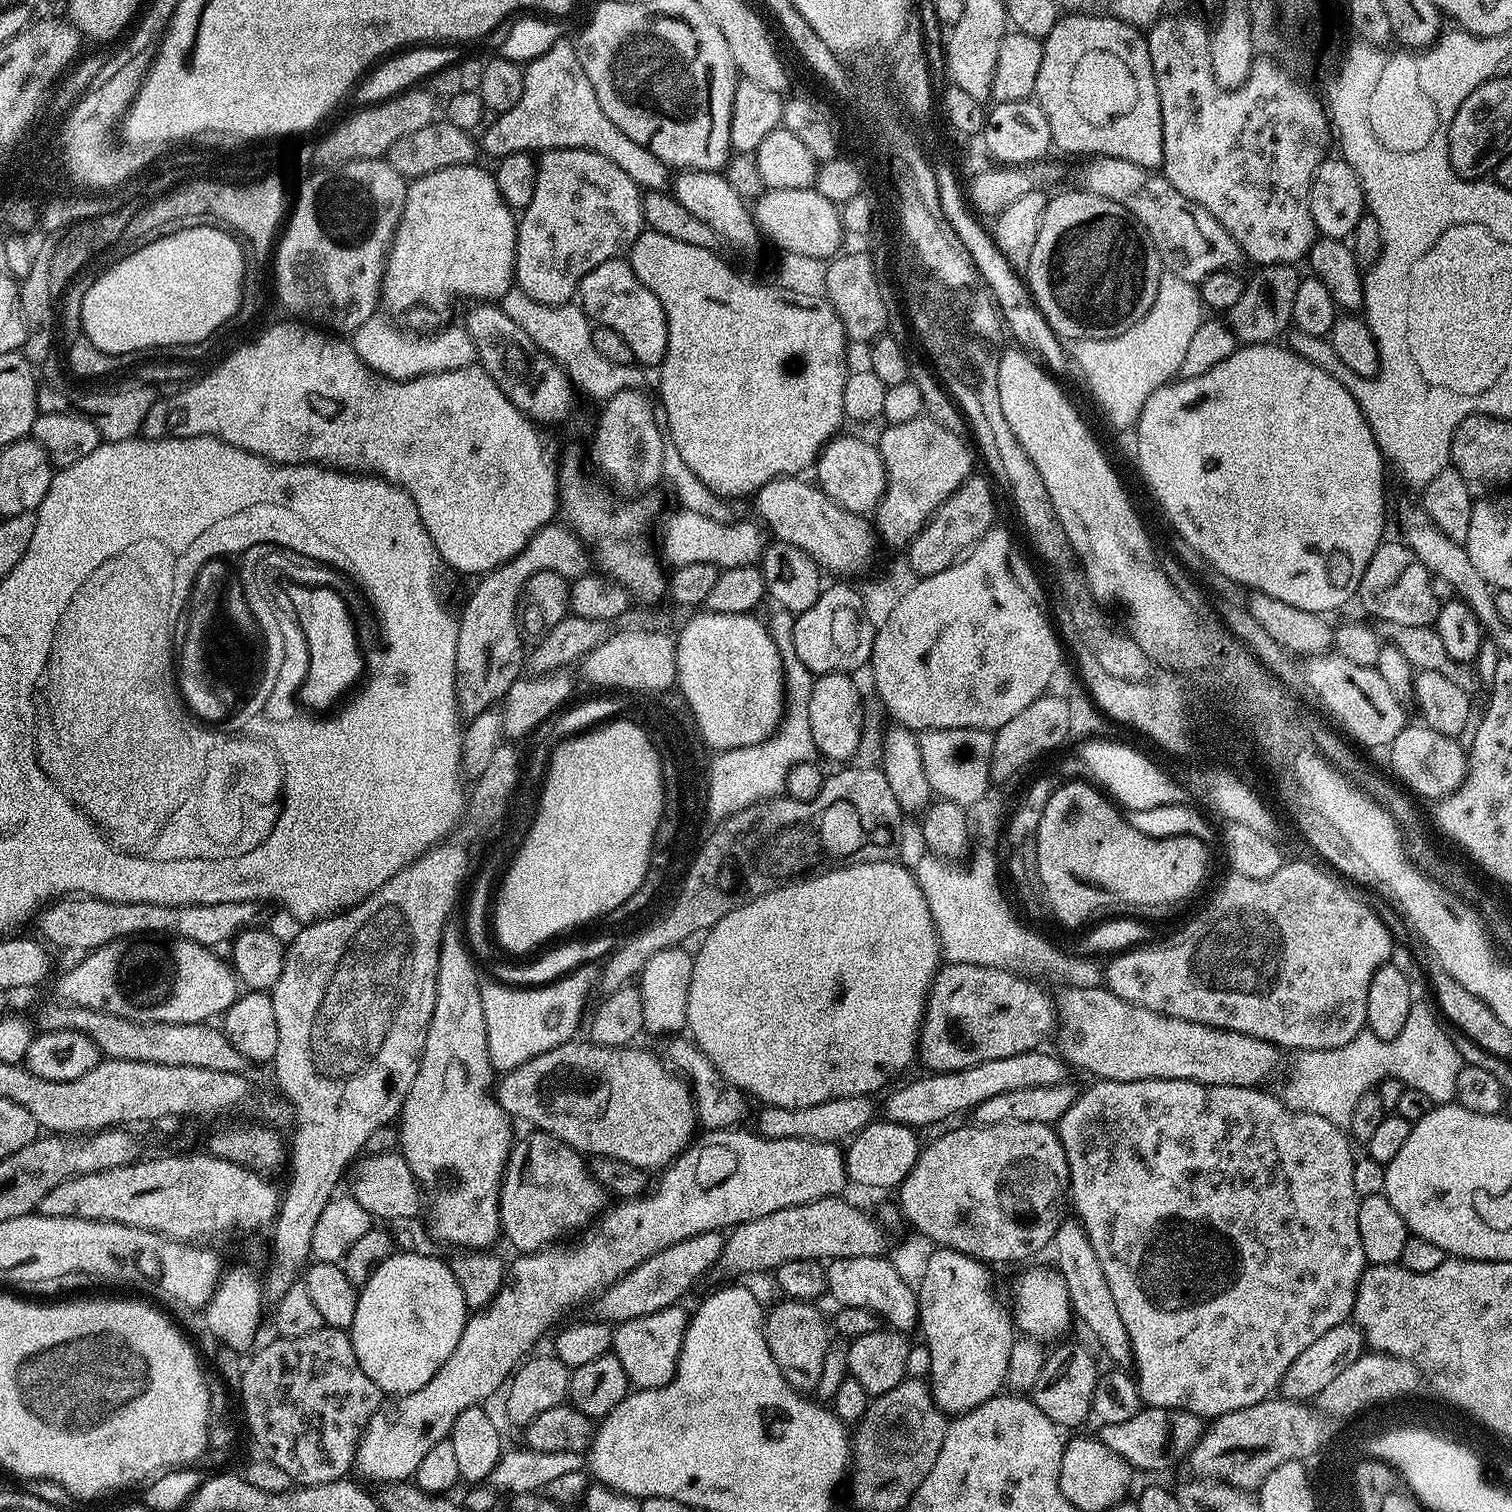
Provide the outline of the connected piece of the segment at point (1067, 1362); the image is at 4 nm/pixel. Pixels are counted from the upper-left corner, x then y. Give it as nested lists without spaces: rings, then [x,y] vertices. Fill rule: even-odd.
[[[1064,1344],[1047,1353],[1042,1366],[1042,1374],[1038,1374],[1038,1382],[1032,1387],[1030,1398],[1061,1429],[1076,1428],[1084,1419],[1092,1416],[1092,1395],[1098,1375],[1096,1360],[1080,1344]]]

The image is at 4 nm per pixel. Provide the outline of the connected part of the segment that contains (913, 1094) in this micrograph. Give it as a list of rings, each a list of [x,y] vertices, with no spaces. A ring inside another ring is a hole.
[[[1033,1050],[1014,1054],[1010,1058],[994,1058],[990,1062],[975,1064],[969,1068],[963,1068],[957,1072],[934,1072],[924,1074],[921,1080],[912,1080],[909,1084],[904,1084],[901,1088],[896,1088],[888,1097],[882,1100],[883,1119],[892,1120],[895,1124],[904,1124],[913,1130],[921,1130],[927,1124],[940,1124],[943,1120],[948,1120],[951,1116],[956,1116],[959,1112],[975,1110],[986,1098],[995,1098],[998,1094],[1010,1094],[1010,1090],[1026,1090],[1030,1086],[1054,1086],[1065,1083],[1064,1068],[1066,1064],[1059,1055],[1051,1051]]]

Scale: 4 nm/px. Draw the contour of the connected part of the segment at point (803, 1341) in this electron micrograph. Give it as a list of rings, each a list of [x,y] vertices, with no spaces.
[[[786,1298],[772,1310],[770,1308],[765,1315],[764,1337],[767,1340],[767,1348],[770,1350],[771,1357],[781,1370],[782,1378],[786,1378],[789,1386],[801,1394],[811,1393],[818,1386],[818,1377],[822,1375],[823,1359],[826,1358],[826,1350],[832,1343],[826,1322],[816,1307],[818,1306],[809,1301]]]

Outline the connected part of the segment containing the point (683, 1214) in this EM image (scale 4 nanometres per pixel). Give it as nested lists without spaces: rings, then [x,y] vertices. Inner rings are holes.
[[[708,1130],[703,1134],[704,1140],[700,1138],[693,1139],[692,1143],[659,1173],[660,1181],[655,1184],[651,1190],[645,1191],[643,1196],[633,1196],[631,1198],[621,1199],[616,1202],[616,1205],[609,1207],[599,1218],[592,1221],[583,1229],[581,1238],[577,1244],[572,1244],[569,1248],[560,1248],[564,1246],[545,1246],[538,1252],[525,1252],[517,1255],[516,1261],[513,1264],[507,1265],[504,1281],[501,1284],[501,1289],[498,1290],[497,1296],[488,1304],[487,1307],[481,1308],[480,1311],[473,1311],[469,1315],[466,1326],[462,1330],[462,1338],[458,1338],[458,1346],[454,1346],[454,1354],[450,1354],[450,1358],[446,1358],[446,1362],[438,1370],[438,1374],[434,1374],[434,1378],[430,1378],[430,1382],[426,1382],[426,1386],[422,1386],[418,1390],[408,1392],[404,1396],[398,1396],[388,1401],[381,1403],[379,1412],[376,1412],[370,1418],[367,1428],[364,1430],[363,1436],[360,1438],[360,1449],[356,1452],[356,1462],[354,1465],[355,1471],[361,1472],[368,1480],[376,1480],[375,1482],[404,1482],[409,1478],[415,1477],[418,1465],[422,1463],[422,1458],[426,1455],[433,1446],[438,1446],[438,1442],[449,1439],[452,1434],[452,1427],[458,1418],[458,1414],[462,1414],[462,1410],[467,1408],[475,1408],[483,1405],[483,1400],[488,1400],[496,1391],[503,1389],[509,1383],[510,1377],[515,1373],[518,1365],[533,1351],[532,1347],[547,1334],[548,1331],[553,1331],[552,1324],[559,1325],[564,1315],[571,1310],[575,1304],[580,1304],[583,1300],[588,1300],[595,1297],[597,1294],[610,1287],[616,1280],[620,1280],[630,1270],[634,1270],[646,1258],[650,1258],[654,1254],[658,1254],[662,1250],[666,1250],[670,1246],[679,1244],[681,1240],[697,1236],[703,1232],[718,1232],[721,1230],[731,1230],[737,1224],[743,1224],[745,1220],[753,1220],[754,1218],[762,1218],[762,1214],[774,1214],[774,1210],[782,1210],[786,1206],[802,1206],[806,1202],[814,1202],[818,1198],[826,1198],[827,1196],[840,1196],[843,1193],[844,1187],[849,1187],[850,1181],[848,1171],[844,1165],[845,1149],[839,1143],[831,1144],[830,1142],[818,1142],[817,1140],[803,1140],[802,1138],[778,1138],[771,1140],[765,1136],[752,1132],[740,1132],[744,1130]]]

